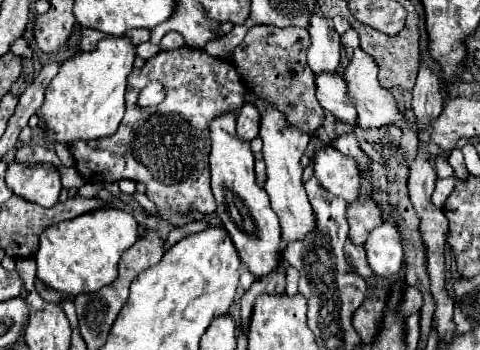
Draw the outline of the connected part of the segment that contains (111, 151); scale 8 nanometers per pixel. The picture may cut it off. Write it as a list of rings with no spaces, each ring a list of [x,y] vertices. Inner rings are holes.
[[[179,48],[175,52],[159,52],[157,56],[149,58],[143,68],[133,68],[129,74],[127,84],[127,112],[117,128],[115,134],[109,138],[97,138],[89,142],[71,142],[69,152],[75,160],[77,172],[89,182],[119,182],[121,178],[127,180],[139,180],[147,186],[147,198],[163,212],[175,212],[175,214],[189,214],[189,212],[215,212],[215,198],[211,194],[209,186],[209,134],[207,124],[221,112],[237,112],[243,106],[243,94],[245,88],[241,84],[241,78],[233,64],[213,58],[205,54],[205,50],[197,48]],[[159,80],[165,86],[165,100],[157,106],[139,108],[137,96],[139,92],[151,82]]]

